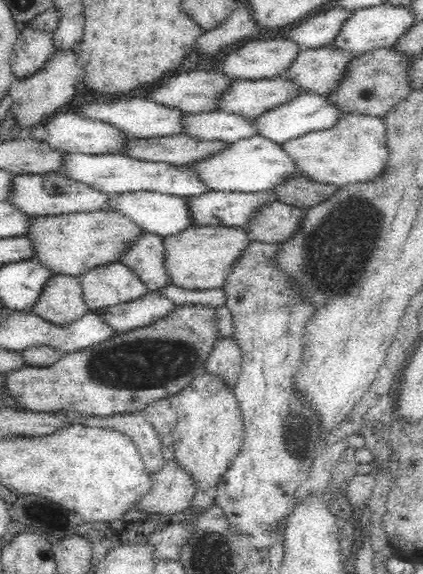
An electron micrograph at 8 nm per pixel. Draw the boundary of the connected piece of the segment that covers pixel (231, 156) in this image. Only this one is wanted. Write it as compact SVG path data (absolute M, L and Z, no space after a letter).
M261 135L246 137L229 144L229 149L221 151L219 155L191 163L188 167L195 168L210 189L243 193L273 190L289 178L302 175L295 160L283 150L282 144Z

